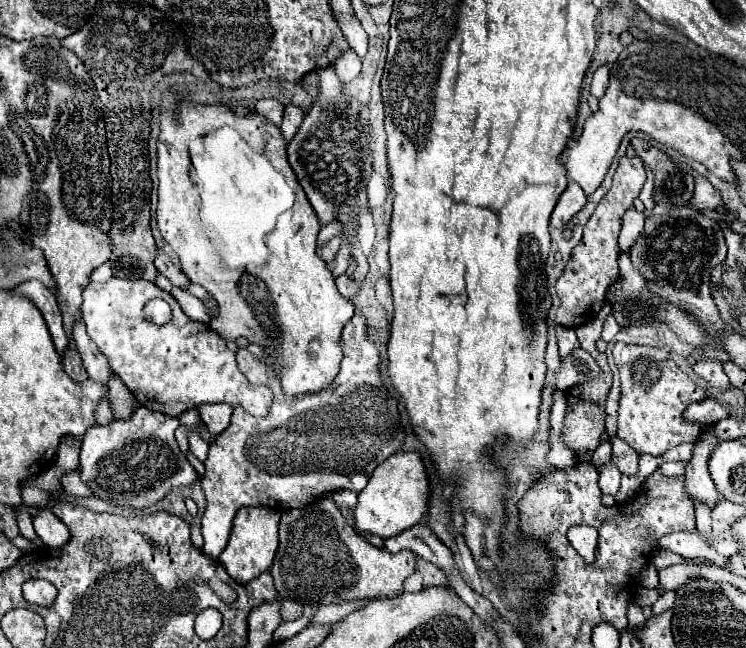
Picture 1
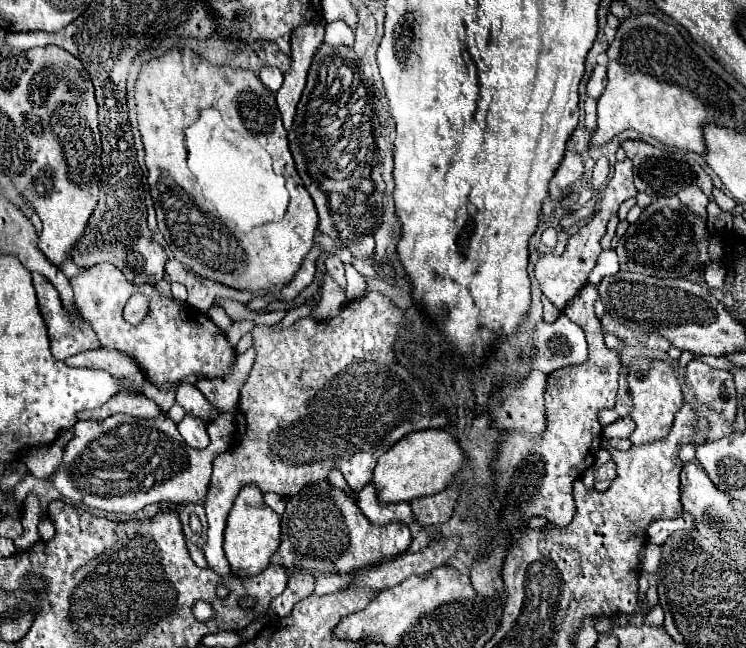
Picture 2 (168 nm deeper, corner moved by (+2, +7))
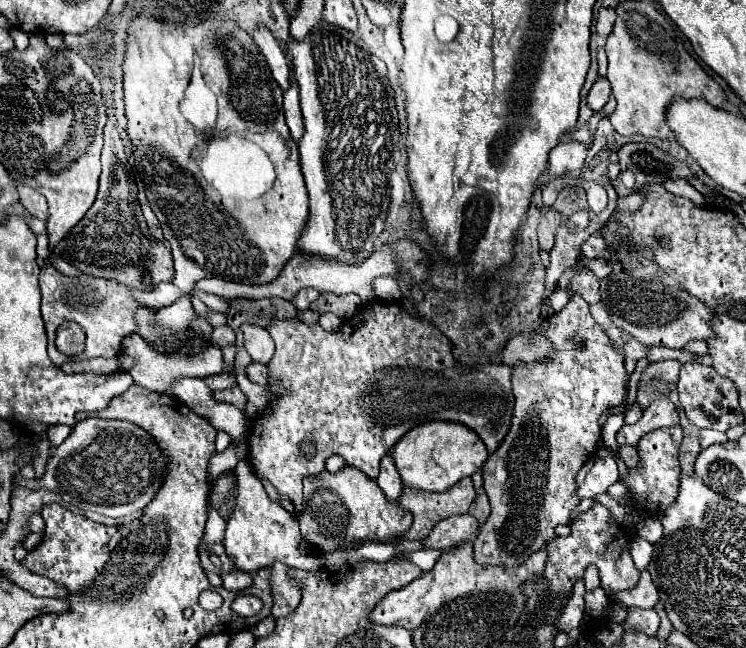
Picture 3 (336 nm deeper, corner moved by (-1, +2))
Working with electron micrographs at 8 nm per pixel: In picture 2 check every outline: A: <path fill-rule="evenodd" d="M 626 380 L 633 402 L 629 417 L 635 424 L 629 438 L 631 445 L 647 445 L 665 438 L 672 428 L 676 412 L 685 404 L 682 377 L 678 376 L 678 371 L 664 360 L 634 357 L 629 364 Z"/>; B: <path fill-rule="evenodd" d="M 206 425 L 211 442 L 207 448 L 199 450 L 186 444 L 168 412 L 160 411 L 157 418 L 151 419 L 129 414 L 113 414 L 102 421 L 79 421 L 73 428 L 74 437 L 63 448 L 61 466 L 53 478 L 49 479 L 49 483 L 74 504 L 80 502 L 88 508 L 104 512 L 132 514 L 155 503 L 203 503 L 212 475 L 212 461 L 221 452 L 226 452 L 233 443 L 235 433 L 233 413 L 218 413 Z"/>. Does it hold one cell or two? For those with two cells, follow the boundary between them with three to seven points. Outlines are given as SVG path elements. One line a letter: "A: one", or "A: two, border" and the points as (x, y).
A: one
B: one

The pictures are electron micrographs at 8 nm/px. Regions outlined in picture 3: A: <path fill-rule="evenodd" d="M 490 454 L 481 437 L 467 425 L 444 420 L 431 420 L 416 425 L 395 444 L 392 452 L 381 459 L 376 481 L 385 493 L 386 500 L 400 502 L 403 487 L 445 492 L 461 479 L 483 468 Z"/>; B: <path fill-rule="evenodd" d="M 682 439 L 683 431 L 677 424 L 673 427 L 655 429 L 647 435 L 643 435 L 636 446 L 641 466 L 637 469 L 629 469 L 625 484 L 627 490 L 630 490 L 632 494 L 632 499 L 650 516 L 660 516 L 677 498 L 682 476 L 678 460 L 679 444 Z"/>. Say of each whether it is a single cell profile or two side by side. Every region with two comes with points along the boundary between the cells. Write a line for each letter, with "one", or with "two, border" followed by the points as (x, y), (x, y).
A: two, border (392, 452), (393, 463), (399, 472), (403, 486)
B: one

